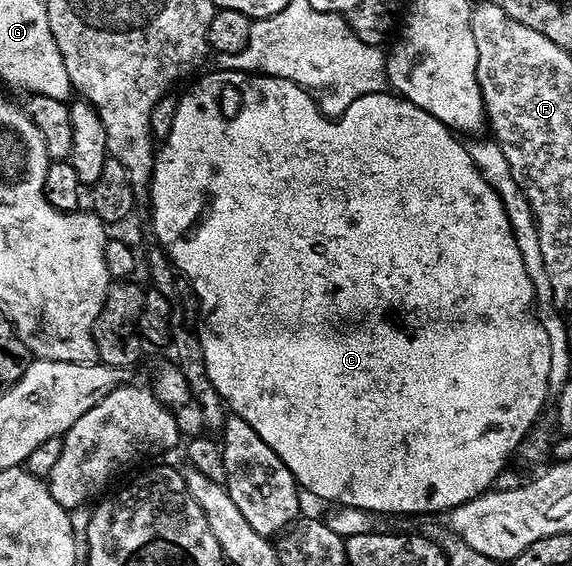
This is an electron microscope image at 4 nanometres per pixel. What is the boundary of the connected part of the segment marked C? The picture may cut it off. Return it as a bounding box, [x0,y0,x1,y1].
[149,69,549,513]

